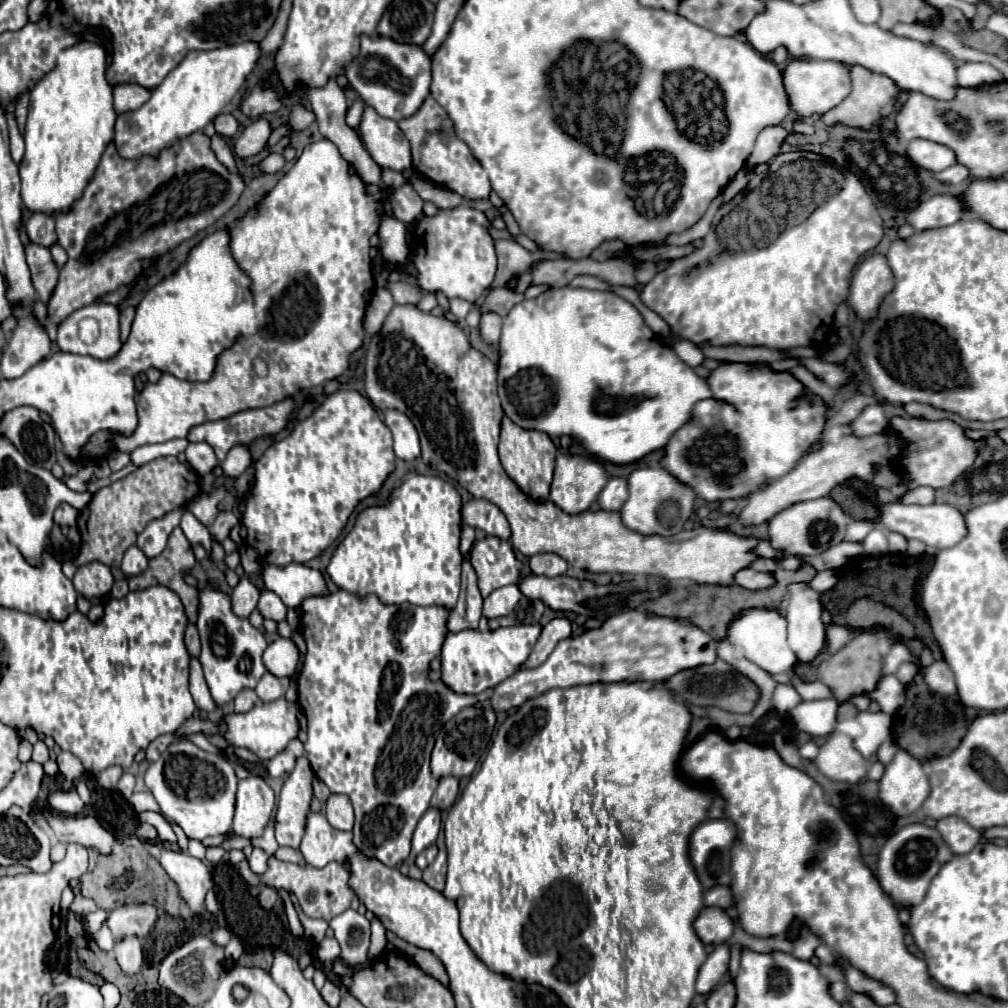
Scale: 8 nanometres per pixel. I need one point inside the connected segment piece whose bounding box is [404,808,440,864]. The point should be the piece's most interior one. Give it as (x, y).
(426, 832)

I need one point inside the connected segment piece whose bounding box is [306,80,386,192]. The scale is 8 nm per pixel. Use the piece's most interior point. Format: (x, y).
(329, 105)

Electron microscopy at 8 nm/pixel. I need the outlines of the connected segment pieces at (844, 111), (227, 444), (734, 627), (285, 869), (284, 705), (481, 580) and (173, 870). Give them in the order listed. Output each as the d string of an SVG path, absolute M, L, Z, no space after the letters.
M860 66L850 68L852 92L822 116L822 122L828 126L842 124L854 128L868 128L880 114L880 108L896 94L896 84L888 76L880 76L876 72L868 72Z
M290 398L278 402L278 404L272 404L272 406L266 406L266 408L252 408L252 410L244 410L244 412L236 412L224 420L214 420L214 422L204 422L204 424L198 424L196 428L192 428L192 432L188 432L188 440L190 442L208 442L218 460L222 462L226 458L226 452L234 446L234 444L250 444L254 438L258 436L268 436L268 434L278 434L286 422L288 422L288 416L294 408L294 402Z
M764 608L744 610L742 616L738 616L728 626L728 642L742 646L746 658L770 674L786 674L796 666L796 656L786 642L786 618L782 618L778 610L764 610Z
M274 856L268 858L268 868L264 874L254 874L250 870L250 864L248 860L242 860L238 864L238 870L240 870L240 876L244 878L246 884L250 886L272 886L276 890L286 890L288 894L294 894L296 900L298 900L298 906L300 910L308 916L308 918L322 918L322 920L332 920L334 916L338 916L340 912L348 910L352 898L354 898L354 892L352 888L348 886L348 872L344 870L342 864L338 862L332 862L328 864L326 868L318 870L310 864L292 864L292 862L282 862Z
M286 698L268 702L268 704L258 702L250 712L226 714L226 716L222 716L222 720L226 724L226 732L222 738L234 748L248 748L262 762L268 762L278 752L282 752L286 748L286 744L298 736L298 730L300 730L300 724L296 718L296 706L290 704Z
M496 536L478 540L470 550L470 562L478 576L478 588L486 598L492 590L516 584L520 578L520 560L510 542Z
M162 850L160 864L176 882L178 894L190 906L190 910L194 914L204 912L204 896L214 886L206 864L198 858L174 850Z

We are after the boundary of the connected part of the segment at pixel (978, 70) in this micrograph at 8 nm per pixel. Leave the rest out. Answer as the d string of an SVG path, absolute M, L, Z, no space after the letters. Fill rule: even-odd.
M974 62L962 64L956 72L956 78L958 78L960 86L968 86L968 88L996 84L996 82L1004 80L1002 74L992 64L974 64Z

